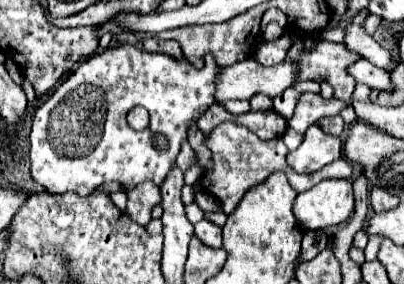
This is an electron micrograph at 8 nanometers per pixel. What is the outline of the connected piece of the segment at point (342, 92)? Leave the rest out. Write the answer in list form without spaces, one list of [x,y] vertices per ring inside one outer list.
[[[321,40],[311,52],[297,60],[301,70],[299,80],[329,82],[335,90],[333,96],[341,102],[349,102],[357,84],[353,76],[349,76],[349,64],[355,64],[357,60],[361,60],[361,56],[357,56],[357,52],[349,52],[345,44]]]

